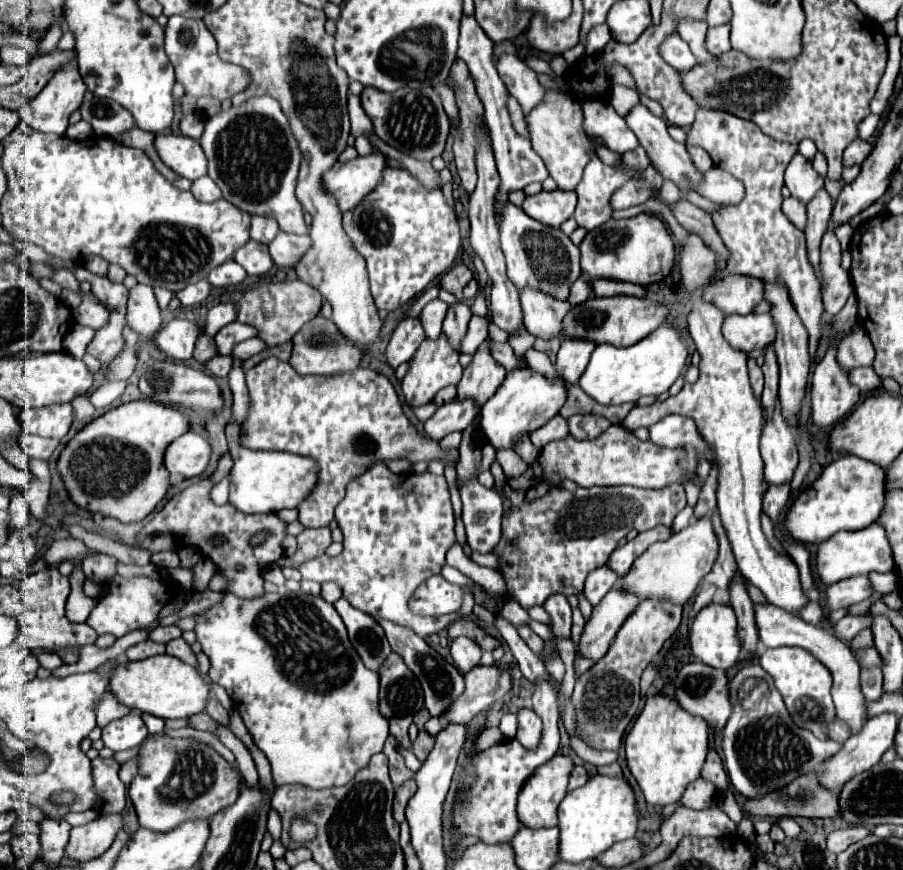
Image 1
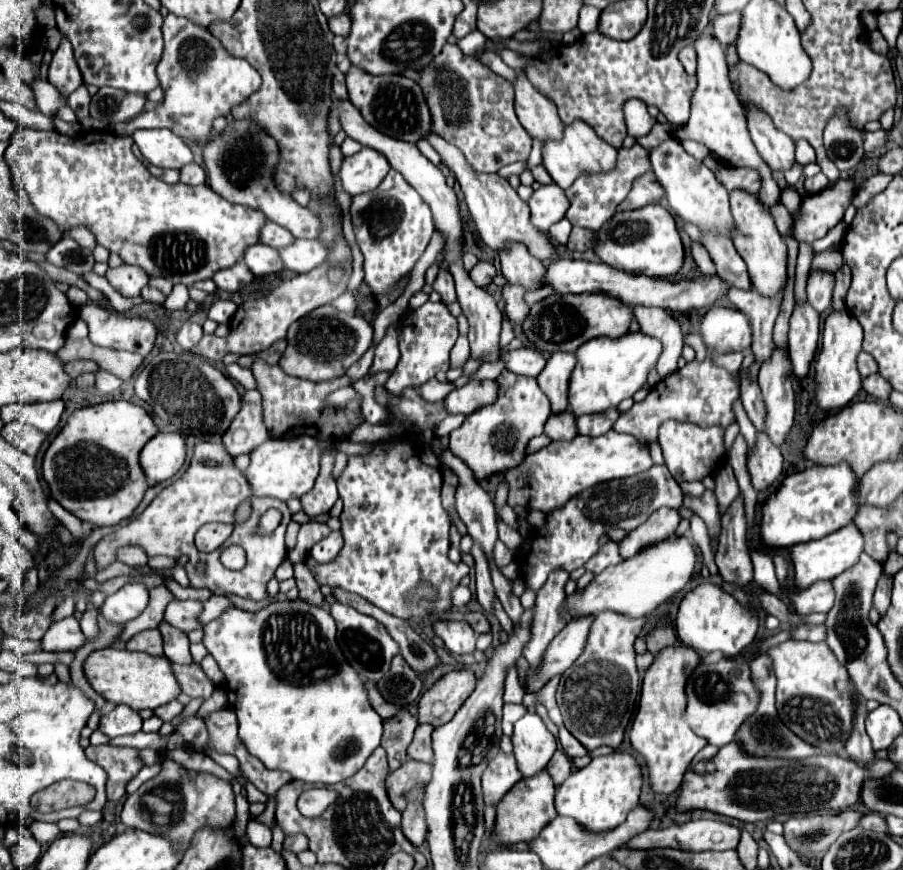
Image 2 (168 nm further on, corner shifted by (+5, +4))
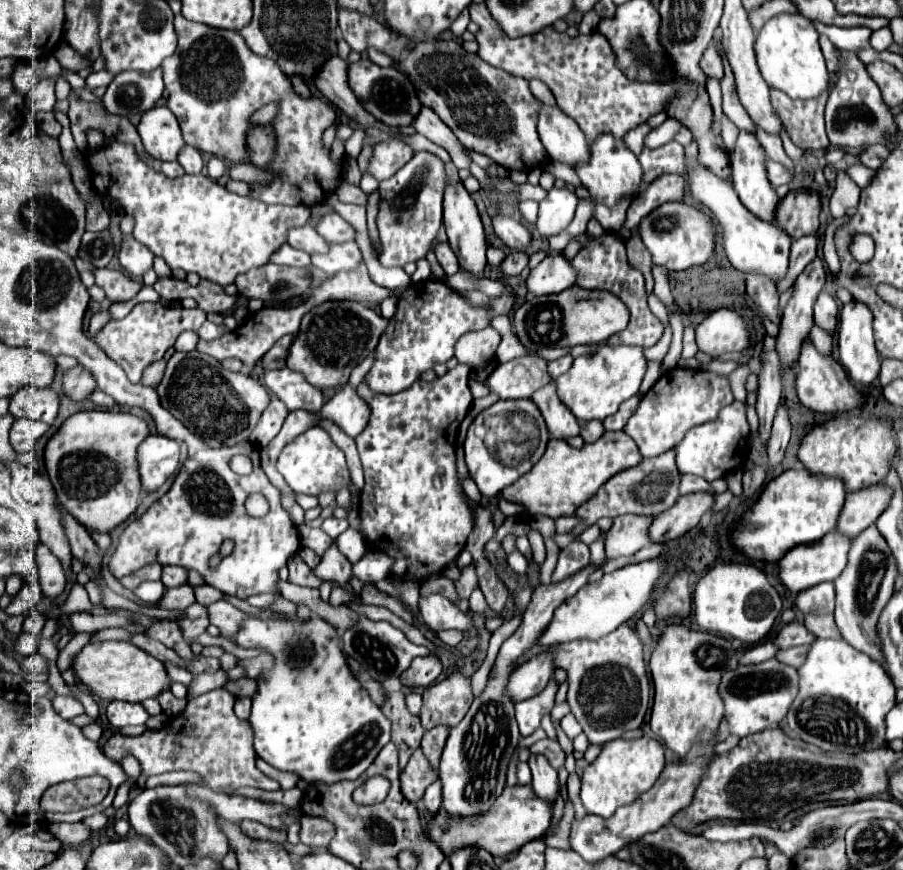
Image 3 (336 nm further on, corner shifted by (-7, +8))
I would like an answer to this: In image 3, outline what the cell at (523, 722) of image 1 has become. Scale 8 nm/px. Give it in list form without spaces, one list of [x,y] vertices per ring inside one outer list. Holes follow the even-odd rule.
[[[531,753],[529,767],[533,773],[533,791],[541,799],[555,799],[557,797],[557,771],[549,765],[549,759],[543,753]]]

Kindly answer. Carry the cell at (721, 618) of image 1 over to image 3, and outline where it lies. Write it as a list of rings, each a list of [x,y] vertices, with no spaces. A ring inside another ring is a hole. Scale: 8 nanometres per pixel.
[[[729,563],[715,565],[705,577],[699,579],[693,593],[693,615],[699,631],[713,633],[725,639],[737,639],[741,643],[759,643],[773,627],[781,613],[781,597],[767,581],[765,573],[751,565]]]

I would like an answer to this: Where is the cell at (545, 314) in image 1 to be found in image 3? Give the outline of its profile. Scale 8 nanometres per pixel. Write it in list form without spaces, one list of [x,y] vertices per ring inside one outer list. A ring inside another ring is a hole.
[[[495,215],[493,217],[493,229],[495,235],[513,251],[523,251],[523,253],[531,253],[531,233],[527,231],[527,227],[521,221],[515,221],[511,217],[505,215]]]

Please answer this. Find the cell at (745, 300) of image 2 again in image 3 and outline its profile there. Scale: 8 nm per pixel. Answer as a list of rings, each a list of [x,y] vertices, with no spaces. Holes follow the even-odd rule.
[[[801,237],[791,243],[791,257],[789,257],[789,269],[783,279],[777,281],[777,293],[785,293],[793,287],[795,279],[803,273],[803,269],[811,263],[811,259],[817,255],[817,239],[815,237]]]

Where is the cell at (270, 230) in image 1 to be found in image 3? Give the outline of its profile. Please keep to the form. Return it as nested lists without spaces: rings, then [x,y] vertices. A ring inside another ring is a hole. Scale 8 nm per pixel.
[[[307,223],[303,227],[293,227],[287,233],[287,243],[295,249],[313,253],[313,251],[327,251],[327,241],[321,239],[321,235],[317,235],[317,231],[313,231],[313,227]]]

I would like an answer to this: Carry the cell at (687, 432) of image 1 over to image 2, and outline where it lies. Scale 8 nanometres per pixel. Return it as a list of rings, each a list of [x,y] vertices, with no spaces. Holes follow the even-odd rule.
[[[665,421],[659,429],[659,445],[663,455],[667,457],[667,469],[677,481],[701,481],[703,477],[711,475],[717,467],[717,461],[725,453],[723,445],[723,427],[699,427],[693,423],[679,423],[679,421]]]

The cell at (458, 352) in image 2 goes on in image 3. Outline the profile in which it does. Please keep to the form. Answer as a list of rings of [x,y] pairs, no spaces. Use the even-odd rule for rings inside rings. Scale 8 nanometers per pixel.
[[[459,363],[455,369],[447,371],[447,375],[439,377],[437,381],[433,383],[417,381],[409,389],[395,395],[377,393],[369,389],[365,381],[361,381],[357,387],[359,395],[371,407],[369,425],[355,439],[359,457],[363,463],[363,471],[365,471],[365,487],[361,489],[361,495],[359,495],[361,533],[367,539],[369,547],[375,547],[377,551],[383,551],[395,559],[389,571],[393,579],[421,583],[445,571],[447,565],[457,557],[457,553],[463,551],[467,535],[473,529],[473,513],[469,511],[469,507],[465,507],[465,495],[457,483],[457,469],[455,469],[457,429],[473,403],[473,395],[467,385],[469,371],[471,371],[469,365]],[[399,539],[413,539],[415,547],[409,547],[411,555],[419,555],[421,559],[407,557],[403,547],[397,551]],[[431,541],[445,541],[447,549],[441,549]]]

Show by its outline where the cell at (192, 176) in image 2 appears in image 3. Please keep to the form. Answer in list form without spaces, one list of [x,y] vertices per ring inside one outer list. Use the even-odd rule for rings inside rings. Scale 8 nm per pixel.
[[[185,145],[185,151],[181,151],[181,159],[177,159],[177,161],[183,165],[185,173],[189,173],[189,175],[199,175],[201,169],[205,167],[201,153],[189,145]]]

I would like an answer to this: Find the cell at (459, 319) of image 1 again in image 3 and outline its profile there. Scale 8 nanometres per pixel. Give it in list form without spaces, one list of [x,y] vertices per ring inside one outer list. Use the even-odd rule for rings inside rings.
[[[437,243],[437,247],[433,249],[435,255],[437,255],[437,261],[439,265],[443,267],[445,275],[455,275],[459,271],[459,261],[455,257],[455,253],[451,251],[449,243]]]

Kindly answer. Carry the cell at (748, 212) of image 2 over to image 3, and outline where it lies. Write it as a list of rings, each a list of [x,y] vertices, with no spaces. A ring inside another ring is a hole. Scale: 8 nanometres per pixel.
[[[741,131],[735,151],[733,155],[729,155],[731,161],[731,181],[735,185],[735,191],[741,199],[741,203],[761,221],[767,221],[771,225],[777,225],[777,205],[779,205],[779,195],[775,193],[775,189],[767,183],[767,175],[765,175],[765,151],[761,147],[761,143],[755,139],[755,135]]]

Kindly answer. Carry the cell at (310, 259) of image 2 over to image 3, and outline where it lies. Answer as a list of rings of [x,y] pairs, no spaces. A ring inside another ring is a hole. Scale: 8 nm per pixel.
[[[355,241],[331,243],[327,253],[311,253],[311,263],[327,275],[335,275],[339,271],[353,271],[357,269],[359,261],[361,251]]]

